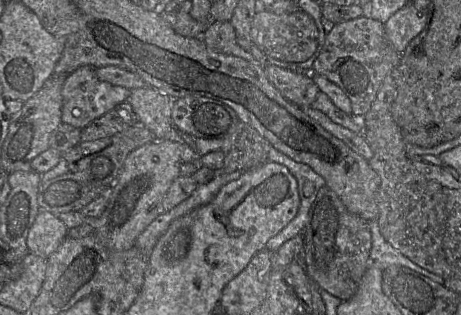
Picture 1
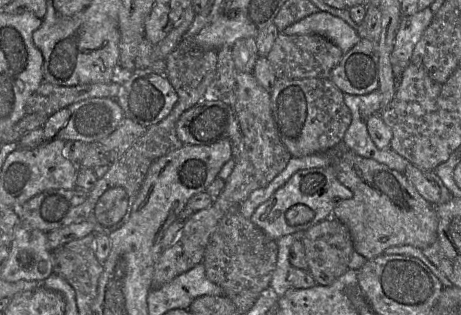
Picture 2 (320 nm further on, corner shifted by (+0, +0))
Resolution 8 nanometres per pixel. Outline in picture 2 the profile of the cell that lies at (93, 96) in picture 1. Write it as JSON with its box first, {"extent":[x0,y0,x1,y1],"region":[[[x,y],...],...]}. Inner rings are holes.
{"extent":[43,98,125,144],"region":[[[90,98],[67,106],[46,120],[43,131],[46,140],[82,141],[87,144],[110,135],[125,118],[122,107],[113,98]]]}

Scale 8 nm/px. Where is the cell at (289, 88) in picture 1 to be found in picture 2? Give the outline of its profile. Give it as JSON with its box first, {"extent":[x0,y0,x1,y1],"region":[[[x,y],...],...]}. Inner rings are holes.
{"extent":[270,78,352,157],"region":[[[306,78],[300,80],[277,79],[270,91],[271,111],[281,142],[291,157],[304,157],[340,151],[343,137],[351,124],[352,114],[344,102],[344,93],[329,79]]]}

